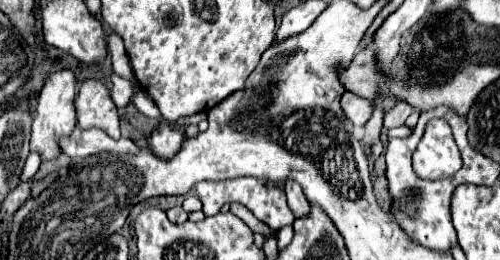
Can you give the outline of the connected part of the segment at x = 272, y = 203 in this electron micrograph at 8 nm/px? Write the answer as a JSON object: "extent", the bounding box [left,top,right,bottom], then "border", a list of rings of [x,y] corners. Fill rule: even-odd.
{"extent":[195,178,295,230],"border":[[[233,178],[233,180],[221,180],[221,182],[199,182],[195,186],[195,192],[197,196],[201,198],[203,202],[203,212],[205,216],[213,216],[221,210],[223,204],[233,204],[233,202],[239,202],[243,204],[245,208],[249,208],[257,220],[261,220],[263,224],[267,224],[271,230],[281,230],[283,226],[291,224],[295,218],[293,218],[293,212],[289,210],[287,206],[287,198],[285,198],[285,190],[273,182],[265,182],[265,180],[257,180],[257,178]]]}

